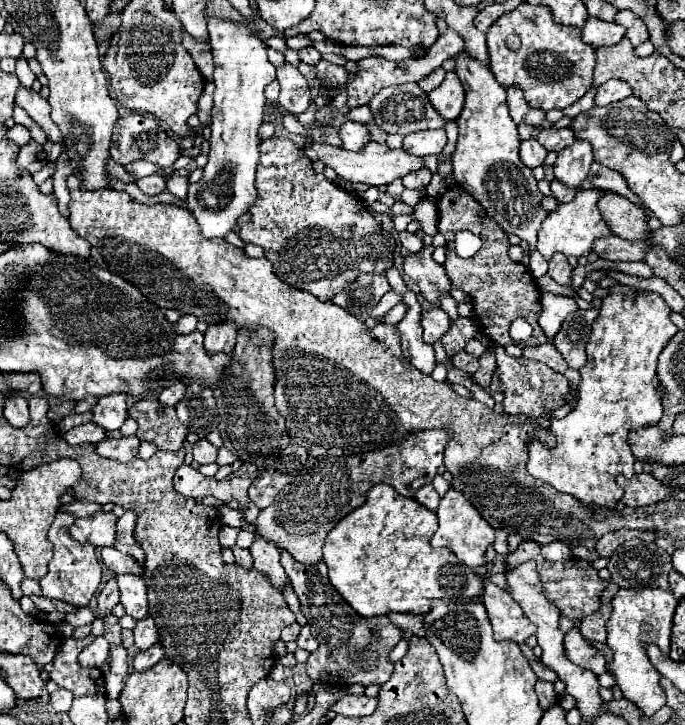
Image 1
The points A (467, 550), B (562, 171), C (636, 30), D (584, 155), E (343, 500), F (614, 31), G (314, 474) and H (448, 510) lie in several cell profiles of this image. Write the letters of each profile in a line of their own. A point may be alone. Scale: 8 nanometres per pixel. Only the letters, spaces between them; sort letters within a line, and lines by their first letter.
A H
B D
C
E G
F

